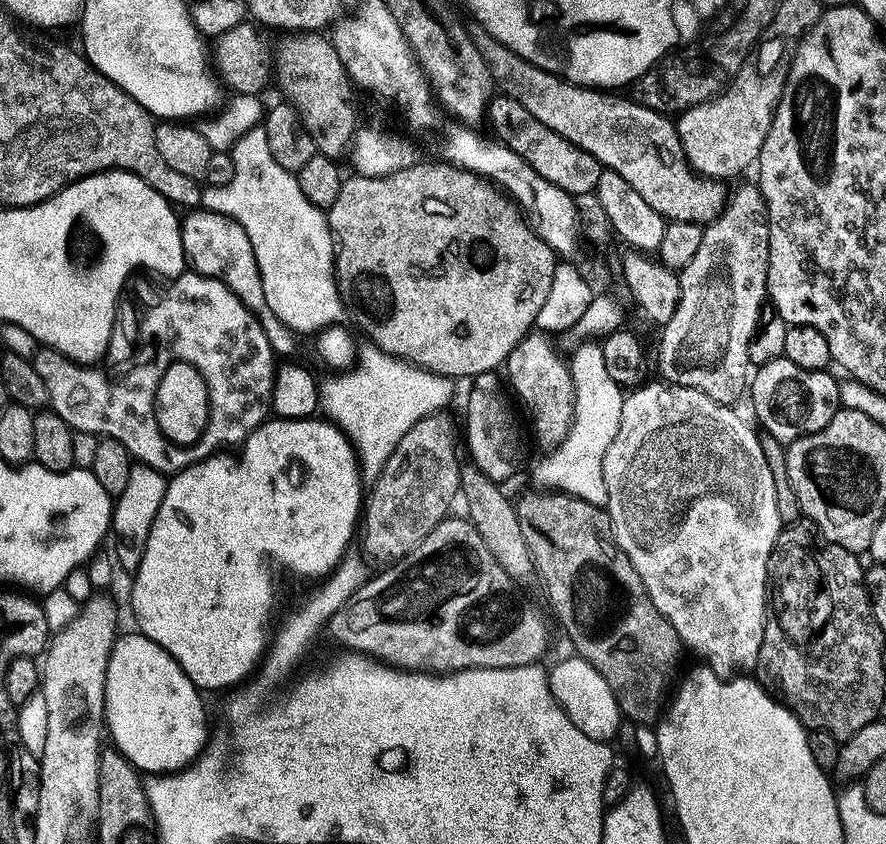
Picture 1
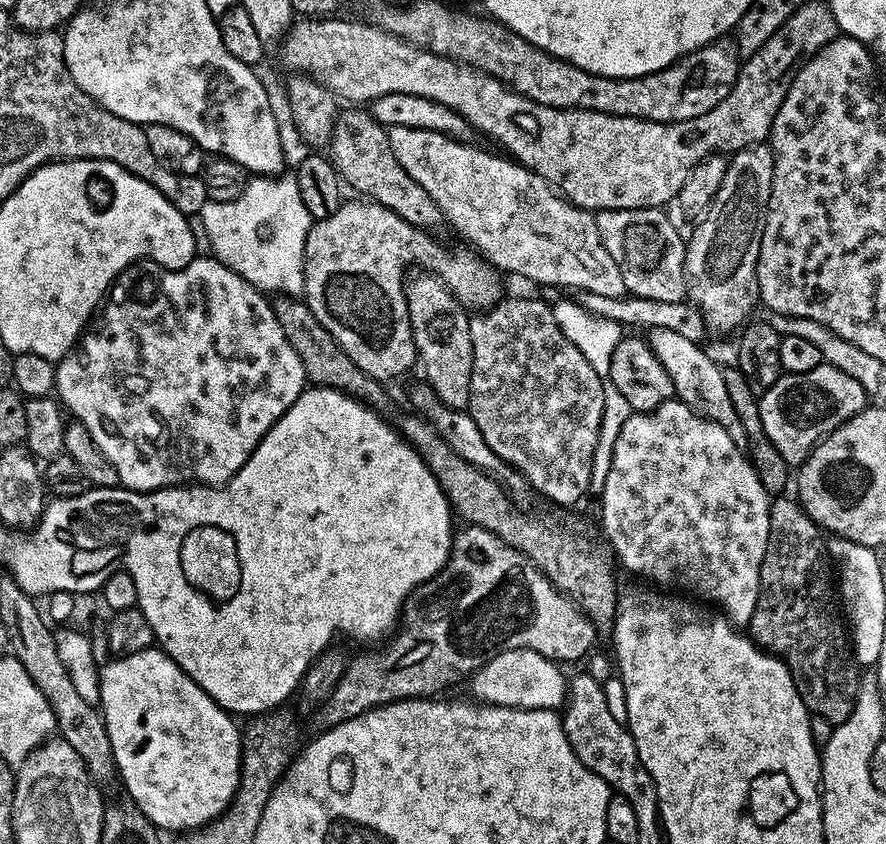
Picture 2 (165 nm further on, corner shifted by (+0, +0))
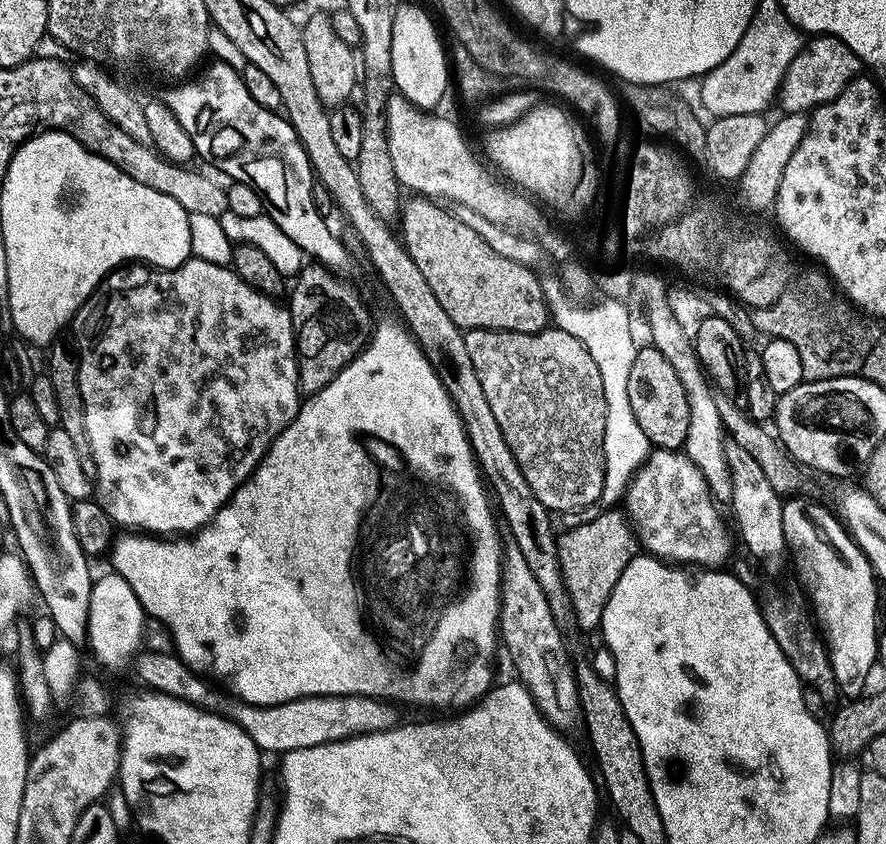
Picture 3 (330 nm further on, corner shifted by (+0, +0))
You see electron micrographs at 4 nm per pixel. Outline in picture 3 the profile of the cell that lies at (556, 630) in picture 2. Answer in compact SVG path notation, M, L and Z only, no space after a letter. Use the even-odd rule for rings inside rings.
M623 511L604 512L597 520L592 520L589 524L566 533L565 536L563 533L559 545L560 565L565 586L572 596L575 623L580 623L588 632L594 631L595 628L597 631L604 623L606 606L610 606L610 594L614 594L614 586L618 586L618 578L622 578L626 566L630 566L630 562L634 562L636 557L641 555L642 549L640 541L636 538L636 529L633 528L631 520Z

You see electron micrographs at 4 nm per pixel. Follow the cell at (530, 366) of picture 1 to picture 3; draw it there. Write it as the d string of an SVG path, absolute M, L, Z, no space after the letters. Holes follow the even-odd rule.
M549 326L538 334L514 334L513 332L503 332L502 330L474 330L465 335L467 353L474 364L475 373L482 384L483 393L490 402L490 407L494 412L494 417L501 426L502 434L505 435L506 445L510 446L514 458L518 458L518 466L522 466L522 474L526 474L526 482L530 482L530 490L546 506L549 512L559 514L559 512L584 512L587 508L592 508L600 499L605 499L606 493L606 386L604 385L604 370L601 361L590 356L590 351L586 346L574 338L573 334L564 333L558 327Z

